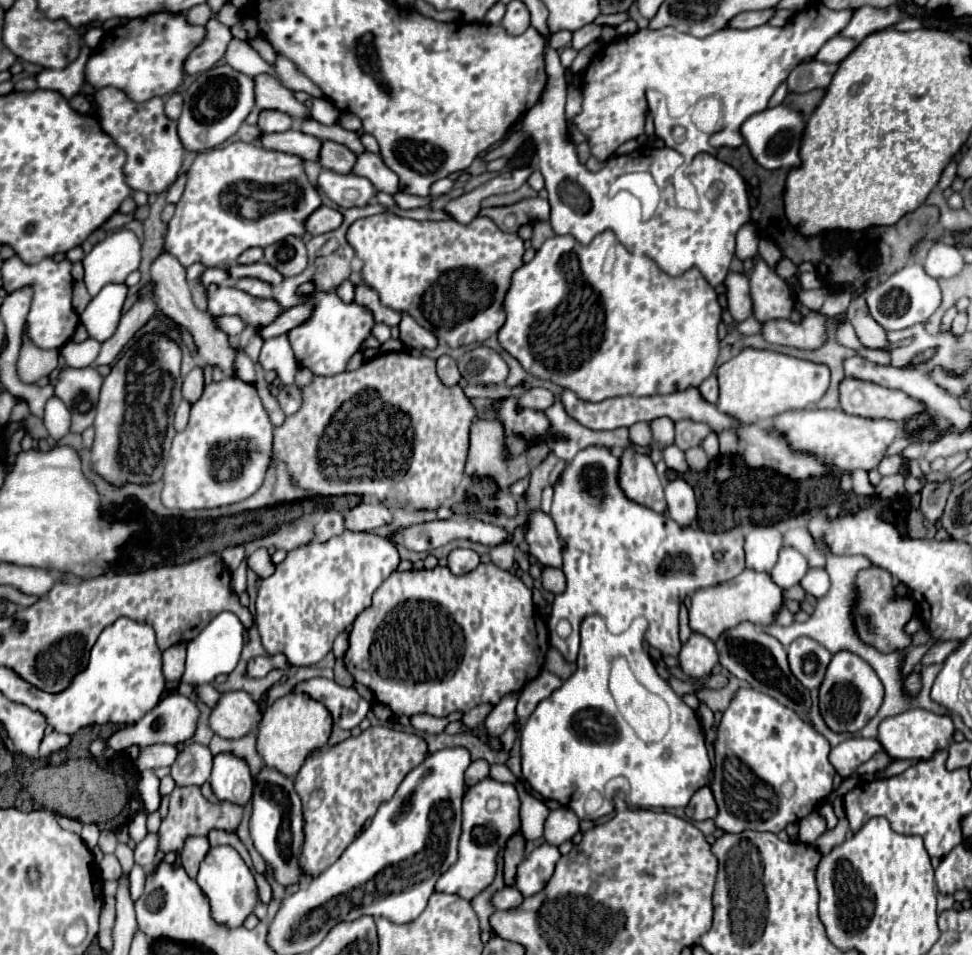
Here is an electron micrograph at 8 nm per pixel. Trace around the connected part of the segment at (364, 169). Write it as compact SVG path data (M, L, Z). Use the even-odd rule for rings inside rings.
M369 151L361 153L357 157L353 173L361 175L361 177L367 177L377 187L377 191L383 191L383 193L389 193L389 195L395 195L395 193L401 191L399 177L375 153L369 153Z

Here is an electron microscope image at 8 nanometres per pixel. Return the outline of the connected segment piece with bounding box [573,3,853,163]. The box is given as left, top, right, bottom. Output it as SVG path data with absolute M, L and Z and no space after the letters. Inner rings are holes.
M809 3L803 11L797 11L783 27L759 25L747 31L735 31L733 27L725 27L703 39L687 33L671 31L671 29L661 29L661 31L641 29L629 37L615 39L601 53L597 53L589 63L589 69L585 73L585 83L583 83L583 111L573 119L573 123L583 135L587 135L591 155L601 163L607 161L611 155L615 155L619 145L643 135L645 117L649 109L655 121L655 135L663 139L667 147L679 151L685 157L685 163L691 163L691 159L697 153L715 155L717 153L715 147L739 147L743 143L741 125L745 123L745 119L749 119L759 111L765 111L771 95L781 83L787 81L787 75L799 63L803 63L805 57L815 57L825 41L839 35L843 27L851 21L851 15L853 9L831 11L823 3ZM677 125L685 127L687 131L681 143L673 139L673 129Z

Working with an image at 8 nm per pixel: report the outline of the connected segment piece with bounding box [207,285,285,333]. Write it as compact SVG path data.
M211 285L207 289L209 313L213 315L239 315L253 333L259 333L261 327L273 323L285 309L273 299L251 297L233 285L217 287Z

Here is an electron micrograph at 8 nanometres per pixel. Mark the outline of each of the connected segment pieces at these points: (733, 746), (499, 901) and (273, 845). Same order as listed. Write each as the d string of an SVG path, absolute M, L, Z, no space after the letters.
M751 687L737 689L729 707L723 711L723 717L717 725L717 737L713 741L715 765L711 789L719 807L719 813L713 819L715 825L727 833L741 833L745 829L779 833L787 827L787 823L801 821L811 811L819 809L833 791L835 769L827 759L829 751L829 741L809 723L805 723L795 711L783 707L767 693L755 691Z
M503 887L491 895L491 905L495 909L515 909L523 901L523 895L515 887Z
M263 767L253 779L253 795L249 833L255 849L265 861L271 863L277 883L281 883L283 887L299 883L303 879L303 873L299 869L299 851L303 845L303 813L301 799L293 789L293 779L275 769Z

